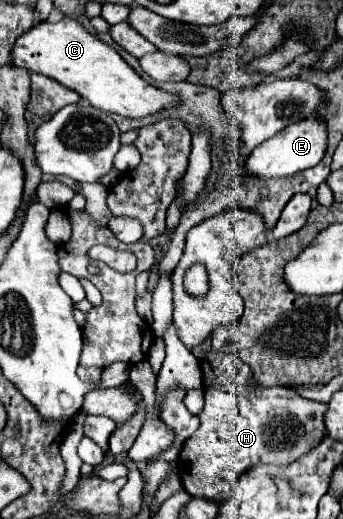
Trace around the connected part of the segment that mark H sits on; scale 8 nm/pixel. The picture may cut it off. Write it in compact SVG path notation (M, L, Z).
M209 351L207 357L201 361L203 367L203 387L205 387L205 405L199 413L199 429L183 443L179 453L177 469L183 483L183 489L191 497L205 497L217 503L227 501L231 497L231 489L235 489L235 481L247 469L255 465L271 463L271 465L289 465L299 457L307 455L311 447L325 437L325 423L323 415L327 411L325 403L309 401L287 387L269 387L269 389L251 389L251 369L239 357L231 353Z

